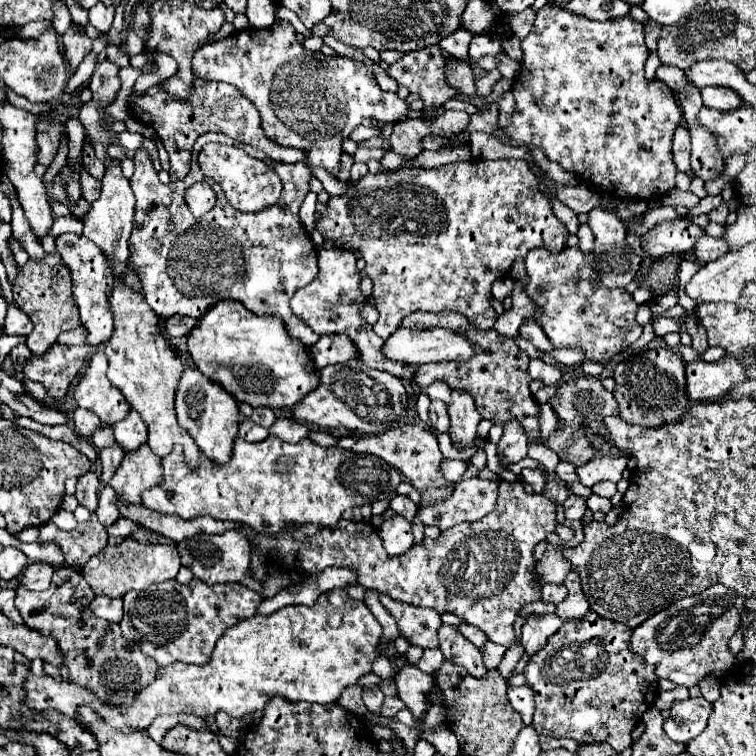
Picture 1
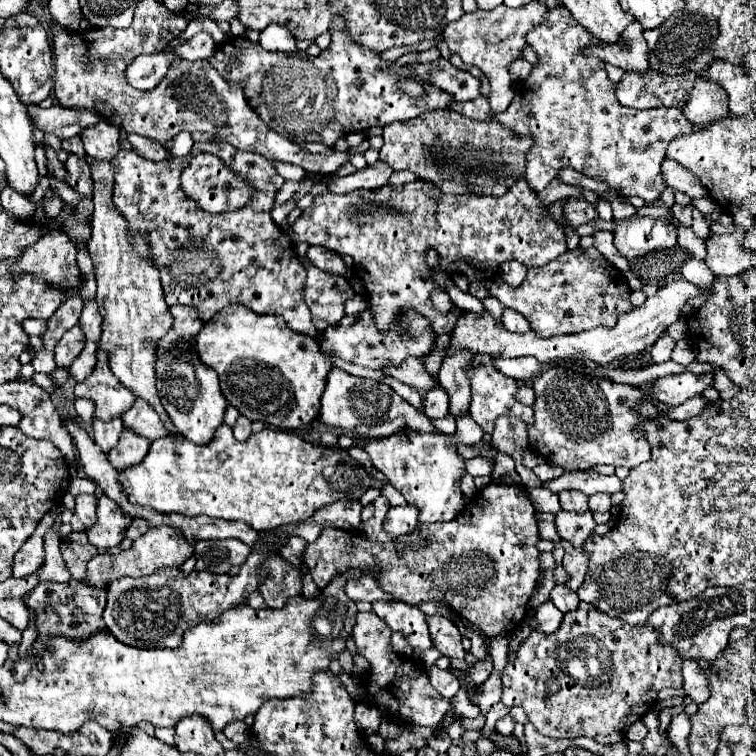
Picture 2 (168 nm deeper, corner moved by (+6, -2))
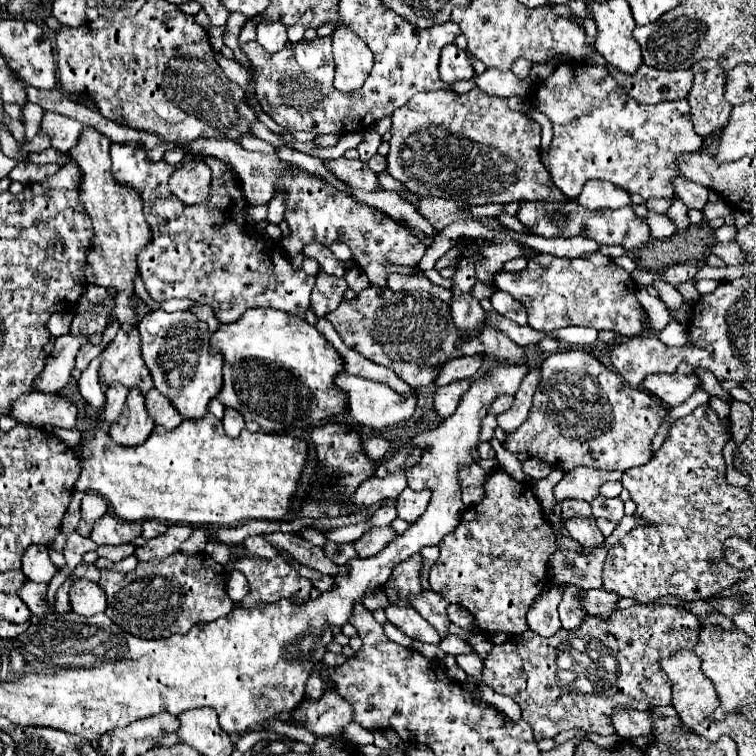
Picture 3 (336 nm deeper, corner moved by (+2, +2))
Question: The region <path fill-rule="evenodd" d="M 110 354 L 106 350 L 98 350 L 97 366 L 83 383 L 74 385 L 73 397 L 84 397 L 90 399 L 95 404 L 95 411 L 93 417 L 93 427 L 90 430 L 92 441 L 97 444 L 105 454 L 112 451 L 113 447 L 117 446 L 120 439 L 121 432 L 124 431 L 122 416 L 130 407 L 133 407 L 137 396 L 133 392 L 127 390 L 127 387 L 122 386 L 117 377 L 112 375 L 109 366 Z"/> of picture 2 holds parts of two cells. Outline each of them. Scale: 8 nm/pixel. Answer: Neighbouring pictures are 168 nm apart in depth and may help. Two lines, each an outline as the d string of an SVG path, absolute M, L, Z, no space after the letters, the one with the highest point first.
M98 350L97 366L91 376L83 383L74 385L73 397L84 397L94 402L94 418L103 421L123 416L138 398L112 375L109 357L106 350Z
M116 416L111 420L103 421L93 417L91 436L92 441L97 444L105 454L117 446L121 432L124 431L122 416Z

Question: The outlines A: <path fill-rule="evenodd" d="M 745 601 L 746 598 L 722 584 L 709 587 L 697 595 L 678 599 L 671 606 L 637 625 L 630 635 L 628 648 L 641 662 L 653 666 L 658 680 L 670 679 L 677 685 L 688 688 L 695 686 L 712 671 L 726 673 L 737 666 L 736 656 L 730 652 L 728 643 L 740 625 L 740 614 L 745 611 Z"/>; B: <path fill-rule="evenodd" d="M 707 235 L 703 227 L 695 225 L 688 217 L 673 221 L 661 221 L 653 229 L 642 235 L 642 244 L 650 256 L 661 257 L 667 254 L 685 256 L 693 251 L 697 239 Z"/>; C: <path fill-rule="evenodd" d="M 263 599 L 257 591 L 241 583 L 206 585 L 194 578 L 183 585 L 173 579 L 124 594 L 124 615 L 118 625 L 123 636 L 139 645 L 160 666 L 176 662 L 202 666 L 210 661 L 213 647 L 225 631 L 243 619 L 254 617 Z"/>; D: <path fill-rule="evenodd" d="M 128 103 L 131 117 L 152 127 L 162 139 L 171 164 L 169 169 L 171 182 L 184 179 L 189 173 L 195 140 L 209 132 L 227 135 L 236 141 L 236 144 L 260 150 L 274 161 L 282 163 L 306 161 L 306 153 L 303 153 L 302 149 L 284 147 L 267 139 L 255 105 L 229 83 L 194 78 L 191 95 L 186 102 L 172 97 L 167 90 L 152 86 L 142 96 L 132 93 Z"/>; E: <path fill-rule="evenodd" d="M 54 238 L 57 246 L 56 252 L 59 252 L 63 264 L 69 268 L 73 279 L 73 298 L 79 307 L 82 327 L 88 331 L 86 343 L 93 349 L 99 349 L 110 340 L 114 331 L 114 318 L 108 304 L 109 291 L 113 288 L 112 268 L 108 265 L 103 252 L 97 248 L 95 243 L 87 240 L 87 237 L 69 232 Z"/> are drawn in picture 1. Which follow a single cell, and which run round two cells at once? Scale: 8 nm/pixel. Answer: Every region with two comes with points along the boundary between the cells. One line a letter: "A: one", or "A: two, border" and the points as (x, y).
A: one
B: one
C: one
D: one
E: one

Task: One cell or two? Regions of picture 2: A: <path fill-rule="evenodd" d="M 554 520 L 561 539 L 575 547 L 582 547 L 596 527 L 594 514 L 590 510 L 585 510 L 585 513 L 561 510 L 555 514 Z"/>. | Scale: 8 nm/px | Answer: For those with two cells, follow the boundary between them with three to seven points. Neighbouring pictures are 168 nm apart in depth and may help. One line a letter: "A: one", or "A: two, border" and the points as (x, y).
A: one

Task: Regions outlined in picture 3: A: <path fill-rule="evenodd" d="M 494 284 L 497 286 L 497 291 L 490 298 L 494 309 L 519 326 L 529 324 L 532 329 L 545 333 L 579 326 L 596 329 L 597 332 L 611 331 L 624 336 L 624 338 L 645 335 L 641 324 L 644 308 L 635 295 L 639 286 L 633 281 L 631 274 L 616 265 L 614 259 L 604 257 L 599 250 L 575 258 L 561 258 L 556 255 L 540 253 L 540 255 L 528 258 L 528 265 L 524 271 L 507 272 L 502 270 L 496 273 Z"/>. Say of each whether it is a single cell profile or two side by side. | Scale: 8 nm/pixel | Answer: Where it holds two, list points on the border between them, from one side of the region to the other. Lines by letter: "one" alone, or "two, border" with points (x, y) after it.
A: two, border (497, 290), (500, 289), (508, 292), (524, 307), (528, 323)

